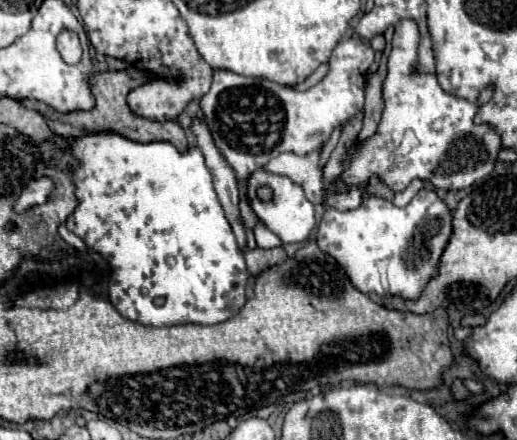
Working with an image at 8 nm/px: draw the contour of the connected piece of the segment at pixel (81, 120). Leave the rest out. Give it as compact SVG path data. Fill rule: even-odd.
M129 66L129 70L121 70L121 72L95 72L89 78L89 86L91 92L95 96L95 106L93 110L73 110L73 112L59 112L43 102L37 100L19 100L19 104L23 104L25 108L37 110L45 122L49 124L53 134L59 136L81 136L87 132L101 132L101 130L113 130L117 134L123 134L125 138L131 138L135 142L155 142L155 140L165 140L165 142L173 142L175 146L179 146L179 150L187 148L187 136L185 130L175 122L175 120L167 120L167 122L153 122L153 120L145 120L135 116L129 106L127 106L127 92L133 90L139 84L145 84L149 80L149 74Z

